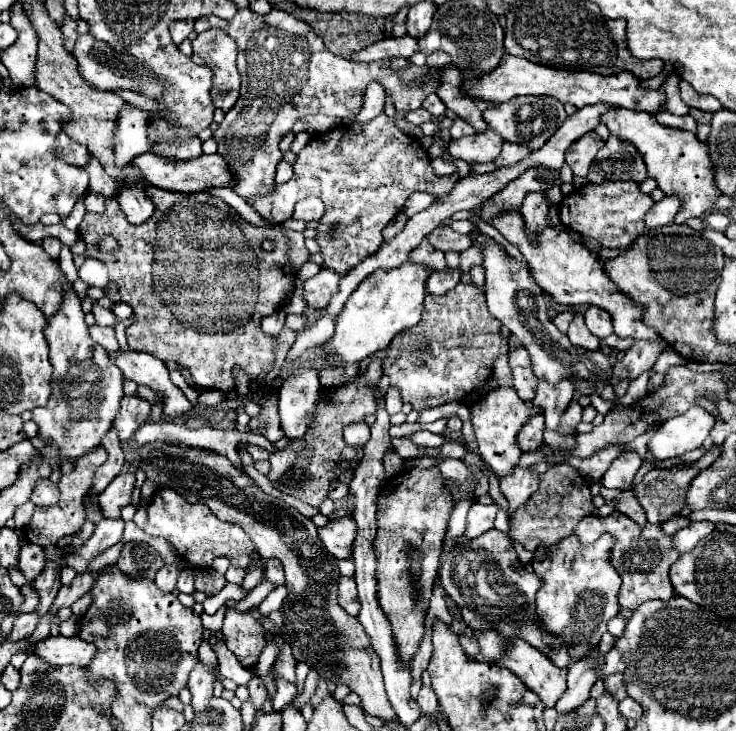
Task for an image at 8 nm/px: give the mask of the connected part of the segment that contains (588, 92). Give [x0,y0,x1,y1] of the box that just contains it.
[464,54,666,112]

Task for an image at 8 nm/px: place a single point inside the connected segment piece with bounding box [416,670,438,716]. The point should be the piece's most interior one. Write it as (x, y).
(426, 699)

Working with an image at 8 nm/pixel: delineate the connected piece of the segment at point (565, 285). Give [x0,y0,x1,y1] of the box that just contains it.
[490,210,660,340]

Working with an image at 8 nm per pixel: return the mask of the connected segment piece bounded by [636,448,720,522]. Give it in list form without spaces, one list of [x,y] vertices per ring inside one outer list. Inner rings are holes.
[[[712,448],[708,454],[704,454],[700,460],[696,462],[690,462],[688,466],[684,468],[678,468],[678,470],[668,470],[668,468],[654,468],[650,470],[642,482],[636,486],[636,498],[638,502],[642,504],[646,516],[648,516],[648,522],[660,522],[660,520],[668,520],[672,516],[676,516],[680,510],[686,508],[686,492],[688,492],[688,486],[692,484],[692,478],[696,474],[700,474],[700,470],[706,470],[716,458],[720,456],[720,450]]]

